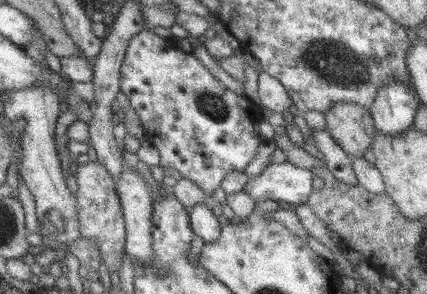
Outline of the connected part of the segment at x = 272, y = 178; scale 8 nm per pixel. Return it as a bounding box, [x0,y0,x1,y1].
[243,163,313,204]

